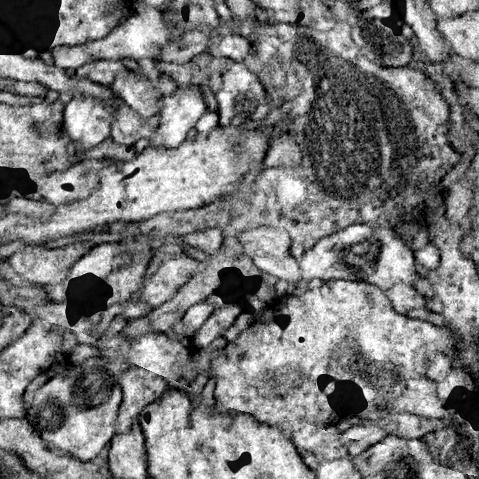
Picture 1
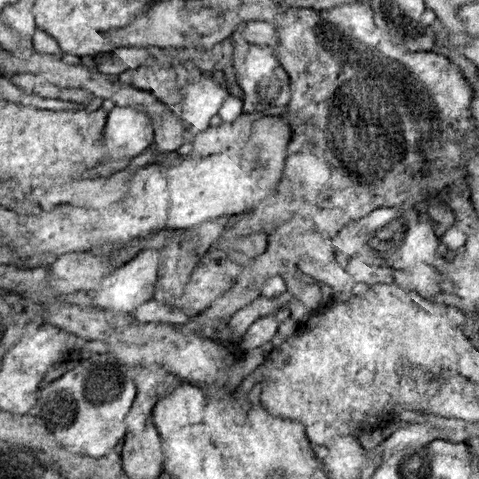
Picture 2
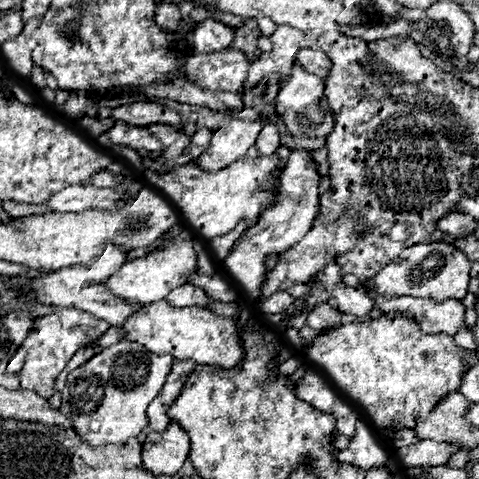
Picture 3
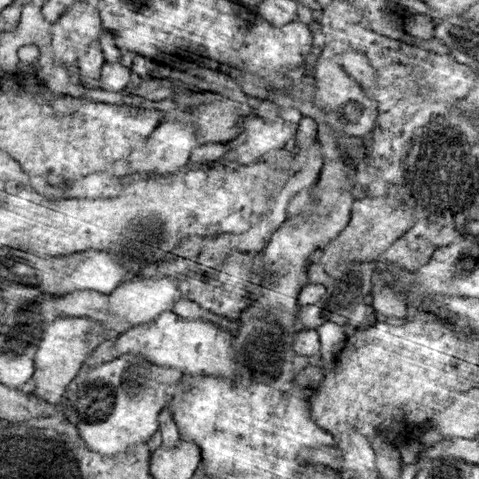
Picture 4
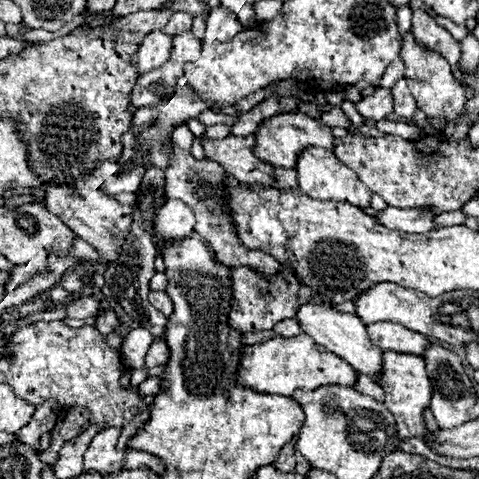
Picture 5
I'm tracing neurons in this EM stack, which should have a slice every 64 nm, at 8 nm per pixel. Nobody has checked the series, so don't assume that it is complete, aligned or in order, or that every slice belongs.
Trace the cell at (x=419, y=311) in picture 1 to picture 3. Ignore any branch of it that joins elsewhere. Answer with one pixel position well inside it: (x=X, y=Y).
(x=448, y=317)

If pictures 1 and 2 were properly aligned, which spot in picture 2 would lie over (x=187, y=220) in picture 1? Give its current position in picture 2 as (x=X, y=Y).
(x=231, y=225)

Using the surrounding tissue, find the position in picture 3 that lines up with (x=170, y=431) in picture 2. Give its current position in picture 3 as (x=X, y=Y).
(x=192, y=424)

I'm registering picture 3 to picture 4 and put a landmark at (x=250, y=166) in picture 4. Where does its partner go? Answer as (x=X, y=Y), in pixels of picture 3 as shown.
(x=212, y=172)

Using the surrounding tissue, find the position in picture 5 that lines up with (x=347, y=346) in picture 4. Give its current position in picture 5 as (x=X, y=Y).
(x=120, y=351)

